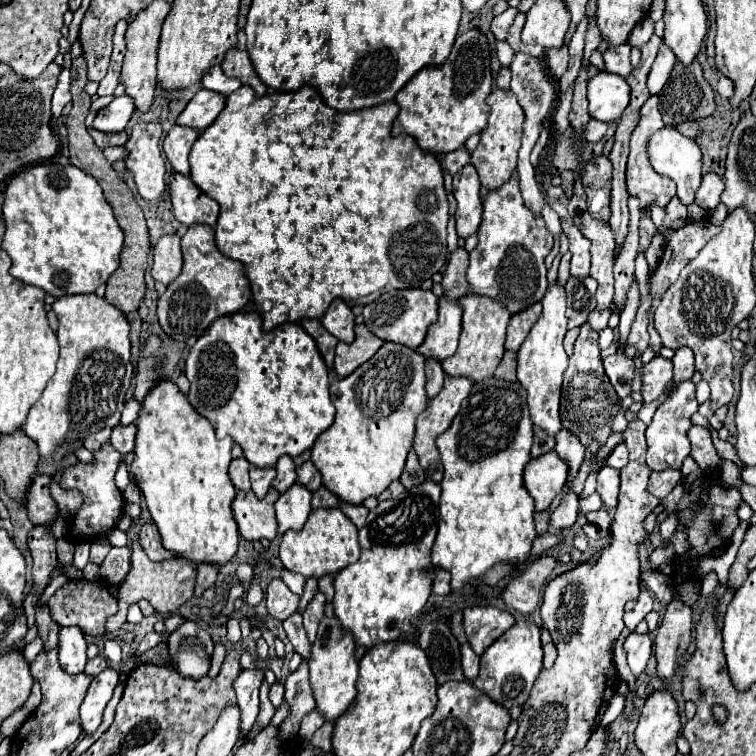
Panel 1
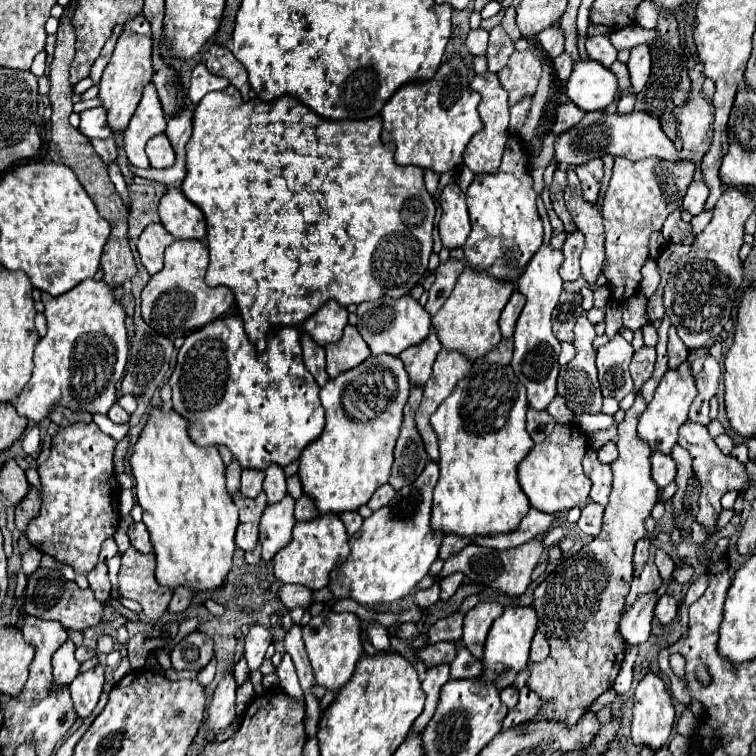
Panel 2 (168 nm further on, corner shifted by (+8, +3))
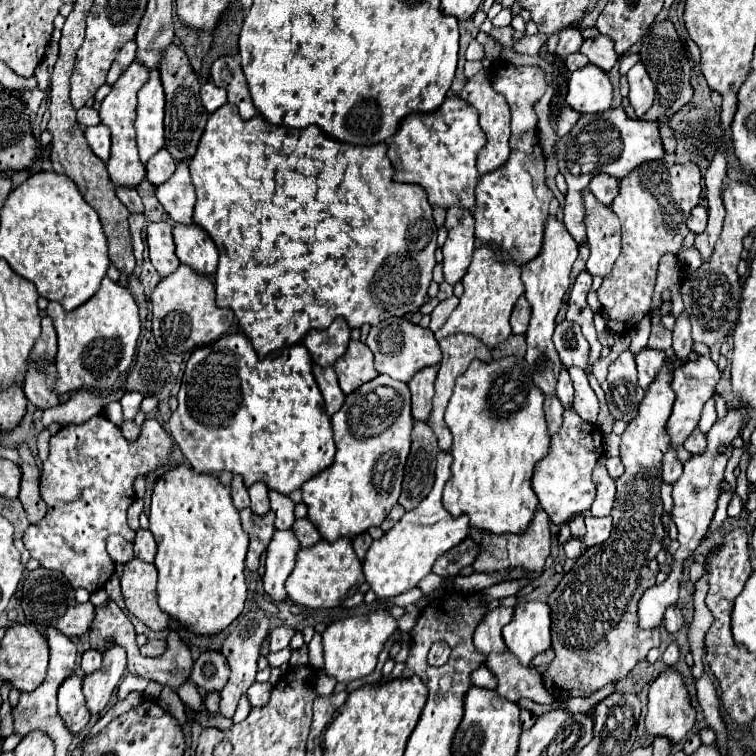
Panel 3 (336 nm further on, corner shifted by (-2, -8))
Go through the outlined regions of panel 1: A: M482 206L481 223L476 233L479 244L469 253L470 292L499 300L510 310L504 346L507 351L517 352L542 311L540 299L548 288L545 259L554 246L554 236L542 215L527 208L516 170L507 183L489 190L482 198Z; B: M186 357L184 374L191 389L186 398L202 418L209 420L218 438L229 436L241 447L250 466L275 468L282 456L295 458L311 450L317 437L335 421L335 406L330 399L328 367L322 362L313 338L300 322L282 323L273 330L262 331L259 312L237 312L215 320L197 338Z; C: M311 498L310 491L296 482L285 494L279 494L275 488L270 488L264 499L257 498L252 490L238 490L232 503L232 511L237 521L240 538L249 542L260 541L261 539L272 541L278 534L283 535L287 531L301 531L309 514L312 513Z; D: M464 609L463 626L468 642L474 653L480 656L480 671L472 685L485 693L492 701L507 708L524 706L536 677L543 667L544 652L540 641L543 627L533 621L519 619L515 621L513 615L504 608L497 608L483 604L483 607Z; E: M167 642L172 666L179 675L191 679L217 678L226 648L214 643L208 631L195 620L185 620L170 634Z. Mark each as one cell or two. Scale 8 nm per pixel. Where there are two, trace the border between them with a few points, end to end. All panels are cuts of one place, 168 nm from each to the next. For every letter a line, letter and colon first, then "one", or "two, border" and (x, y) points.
A: two, border (539, 302), (533, 302), (529, 306), (523, 307), (511, 314)
B: one
C: two, border (280, 494), (273, 503), (273, 513), (278, 533)
D: two, border (516, 622), (501, 634), (480, 656)
E: two, border (216, 643), (211, 655), (210, 667), (207, 671), (208, 675)

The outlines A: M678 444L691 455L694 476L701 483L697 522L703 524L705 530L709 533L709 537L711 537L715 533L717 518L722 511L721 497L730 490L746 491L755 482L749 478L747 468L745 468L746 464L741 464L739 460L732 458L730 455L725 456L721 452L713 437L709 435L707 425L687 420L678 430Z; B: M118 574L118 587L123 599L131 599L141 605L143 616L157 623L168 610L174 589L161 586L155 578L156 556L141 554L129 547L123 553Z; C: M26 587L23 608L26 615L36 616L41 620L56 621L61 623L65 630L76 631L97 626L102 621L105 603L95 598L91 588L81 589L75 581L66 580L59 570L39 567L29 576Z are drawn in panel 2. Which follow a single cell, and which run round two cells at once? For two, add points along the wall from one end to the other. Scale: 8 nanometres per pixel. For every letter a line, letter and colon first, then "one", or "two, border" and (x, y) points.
A: one
B: one
C: one

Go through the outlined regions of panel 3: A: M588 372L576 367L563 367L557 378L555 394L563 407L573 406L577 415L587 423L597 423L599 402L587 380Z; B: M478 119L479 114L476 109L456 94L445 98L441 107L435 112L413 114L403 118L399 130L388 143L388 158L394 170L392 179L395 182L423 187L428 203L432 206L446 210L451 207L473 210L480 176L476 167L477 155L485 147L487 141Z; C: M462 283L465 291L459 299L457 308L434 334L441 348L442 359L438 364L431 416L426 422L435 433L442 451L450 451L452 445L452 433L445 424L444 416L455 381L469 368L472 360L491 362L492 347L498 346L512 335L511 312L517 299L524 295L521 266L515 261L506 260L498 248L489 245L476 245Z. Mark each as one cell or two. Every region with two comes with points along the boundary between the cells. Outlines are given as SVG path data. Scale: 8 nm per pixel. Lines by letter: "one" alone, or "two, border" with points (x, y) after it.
A: two, border (568, 368), (567, 370), (573, 385), (572, 405)
B: one
C: two, border (438, 341), (446, 334), (469, 333), (478, 337), (491, 348)

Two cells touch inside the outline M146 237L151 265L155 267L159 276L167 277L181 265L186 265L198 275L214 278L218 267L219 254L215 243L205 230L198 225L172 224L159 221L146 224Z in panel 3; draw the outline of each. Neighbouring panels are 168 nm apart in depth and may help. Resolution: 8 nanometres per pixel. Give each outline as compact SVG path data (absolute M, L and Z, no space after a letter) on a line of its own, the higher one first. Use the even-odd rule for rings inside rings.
M167 221L148 222L146 229L151 265L155 267L161 278L167 277L182 265L175 253L174 224Z
M174 224L173 237L179 262L198 275L213 279L219 254L209 234L198 225Z

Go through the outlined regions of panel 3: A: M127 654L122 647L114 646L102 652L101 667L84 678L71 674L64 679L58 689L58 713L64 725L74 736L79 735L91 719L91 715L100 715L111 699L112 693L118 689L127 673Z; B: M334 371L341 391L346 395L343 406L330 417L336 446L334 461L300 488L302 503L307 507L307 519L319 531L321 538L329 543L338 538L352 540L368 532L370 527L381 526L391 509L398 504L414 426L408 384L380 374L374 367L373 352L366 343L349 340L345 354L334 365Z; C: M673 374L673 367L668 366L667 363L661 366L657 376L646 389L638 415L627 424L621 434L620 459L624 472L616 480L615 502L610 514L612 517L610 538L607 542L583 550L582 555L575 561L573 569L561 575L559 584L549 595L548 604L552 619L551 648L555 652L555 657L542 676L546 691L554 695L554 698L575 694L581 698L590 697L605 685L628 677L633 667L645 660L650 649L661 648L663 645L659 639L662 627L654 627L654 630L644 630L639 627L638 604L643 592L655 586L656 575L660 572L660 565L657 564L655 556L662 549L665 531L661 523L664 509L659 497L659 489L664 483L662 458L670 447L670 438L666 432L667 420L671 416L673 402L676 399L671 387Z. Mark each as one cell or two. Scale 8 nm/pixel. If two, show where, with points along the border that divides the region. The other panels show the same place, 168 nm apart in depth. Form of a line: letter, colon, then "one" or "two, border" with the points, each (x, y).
A: two, border (83, 678), (81, 681), (81, 692), (87, 709), (92, 714)
B: two, border (380, 374), (377, 374), (346, 395)
C: one

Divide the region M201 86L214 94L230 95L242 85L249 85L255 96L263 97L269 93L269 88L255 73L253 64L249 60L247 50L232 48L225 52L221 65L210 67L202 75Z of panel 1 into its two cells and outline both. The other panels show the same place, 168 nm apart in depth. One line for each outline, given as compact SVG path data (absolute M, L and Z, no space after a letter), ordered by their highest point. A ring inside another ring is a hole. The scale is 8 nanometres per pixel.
M232 48L225 52L220 66L227 77L237 78L242 85L249 85L255 98L263 97L263 95L269 93L269 88L264 85L255 73L247 50L242 51L238 48Z
M214 65L210 67L209 71L202 75L201 86L209 92L213 91L214 94L221 94L224 96L230 95L241 87L241 81L237 78L230 78L223 73L221 66Z

